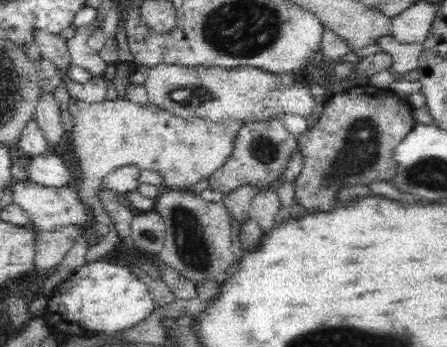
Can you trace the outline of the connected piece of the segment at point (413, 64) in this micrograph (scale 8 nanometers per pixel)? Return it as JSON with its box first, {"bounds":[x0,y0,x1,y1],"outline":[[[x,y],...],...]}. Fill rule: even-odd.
{"bounds":[378,36,424,75],"outline":[[[381,36],[378,40],[381,45],[380,52],[391,57],[393,72],[399,75],[418,70],[424,52],[421,44],[400,44],[392,36]]]}

